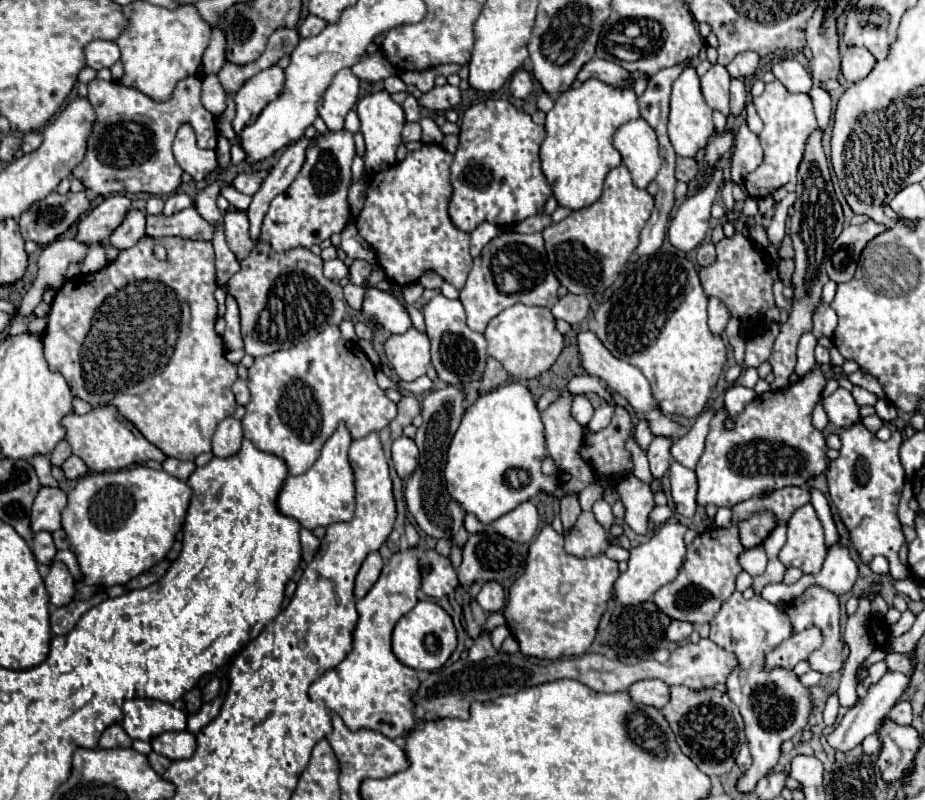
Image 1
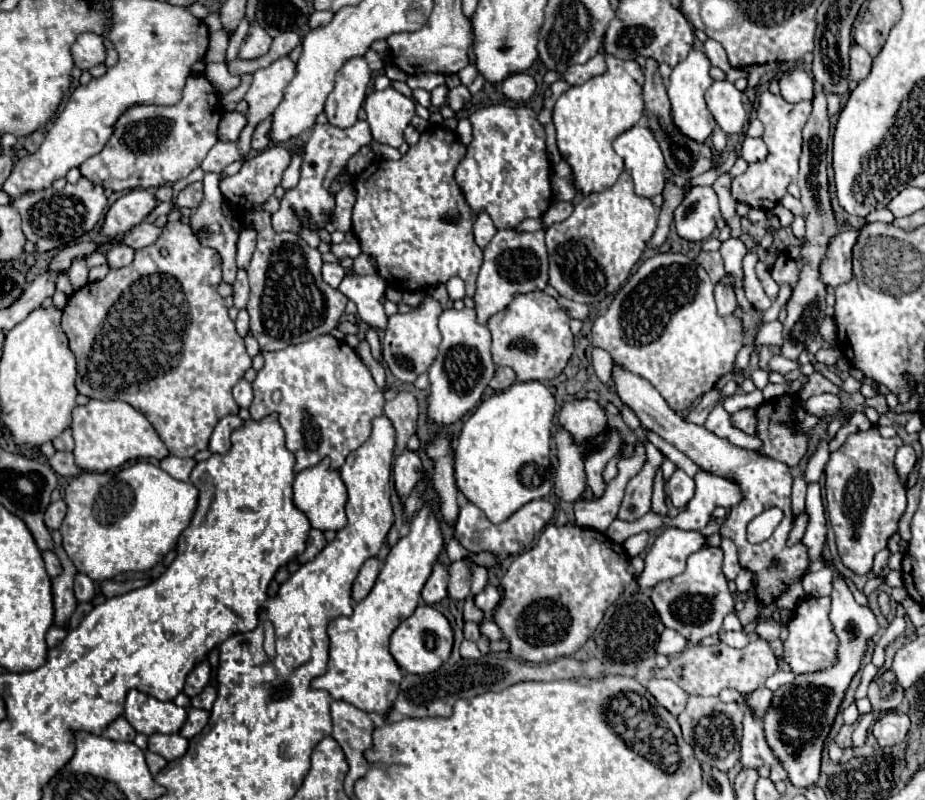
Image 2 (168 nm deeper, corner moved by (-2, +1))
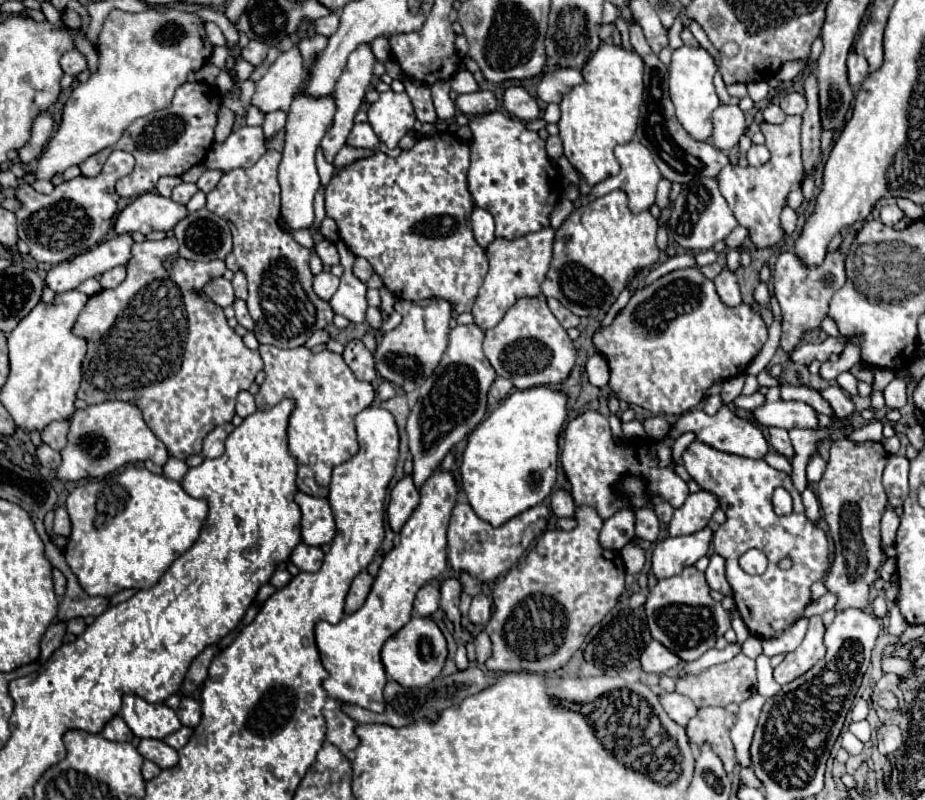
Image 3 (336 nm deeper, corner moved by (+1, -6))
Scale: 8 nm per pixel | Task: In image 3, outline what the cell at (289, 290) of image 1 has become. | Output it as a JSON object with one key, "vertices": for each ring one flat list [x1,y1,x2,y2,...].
{"vertices":[[267,151,253,167,249,169,233,169,221,177,217,187,207,195,207,209,215,215,223,217,233,233,233,251,227,255,225,263,229,269,243,269,249,283,249,297,247,297,247,309,249,315,255,321,255,337,259,343,269,343,279,349,295,349,299,345,305,345,305,341,319,329,325,329,329,323,333,323,333,309,327,301,315,295,313,291,313,273,309,269,309,249,301,247,279,223,279,181,277,181,277,169,279,169,281,153]]}

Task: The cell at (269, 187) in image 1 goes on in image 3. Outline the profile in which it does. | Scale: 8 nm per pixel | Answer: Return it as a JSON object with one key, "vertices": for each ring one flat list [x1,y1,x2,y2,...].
{"vertices":[[235,271,235,279,233,279,233,289,235,289,235,297,245,299,247,297,247,279,243,277,243,271]]}

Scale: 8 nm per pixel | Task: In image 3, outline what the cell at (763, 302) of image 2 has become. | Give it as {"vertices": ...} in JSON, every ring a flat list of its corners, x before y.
{"vertices":[[759,283,759,285,755,287,753,299,755,299,757,305,761,305,761,307,765,307,765,309,771,309,771,303,769,303,769,289,767,289,765,283]]}

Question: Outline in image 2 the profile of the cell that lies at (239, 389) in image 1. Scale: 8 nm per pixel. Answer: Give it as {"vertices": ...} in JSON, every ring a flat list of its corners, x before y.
{"vertices":[[240,380,234,386,234,400,238,402,240,408,248,408,252,404,252,386,246,380]]}

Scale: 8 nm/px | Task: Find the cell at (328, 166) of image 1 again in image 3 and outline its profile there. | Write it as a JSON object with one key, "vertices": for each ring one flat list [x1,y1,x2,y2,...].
{"vertices":[[359,123,351,129,351,133,347,137,347,145,349,147,369,147,369,149,373,149,373,147,379,145,379,139,373,133,369,123]]}

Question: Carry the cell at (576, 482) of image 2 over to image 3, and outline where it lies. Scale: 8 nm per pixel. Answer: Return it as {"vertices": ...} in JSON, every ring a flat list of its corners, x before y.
{"vertices":[[559,489,551,495,551,511,557,517,573,517,575,503,573,503,573,497,567,489]]}

